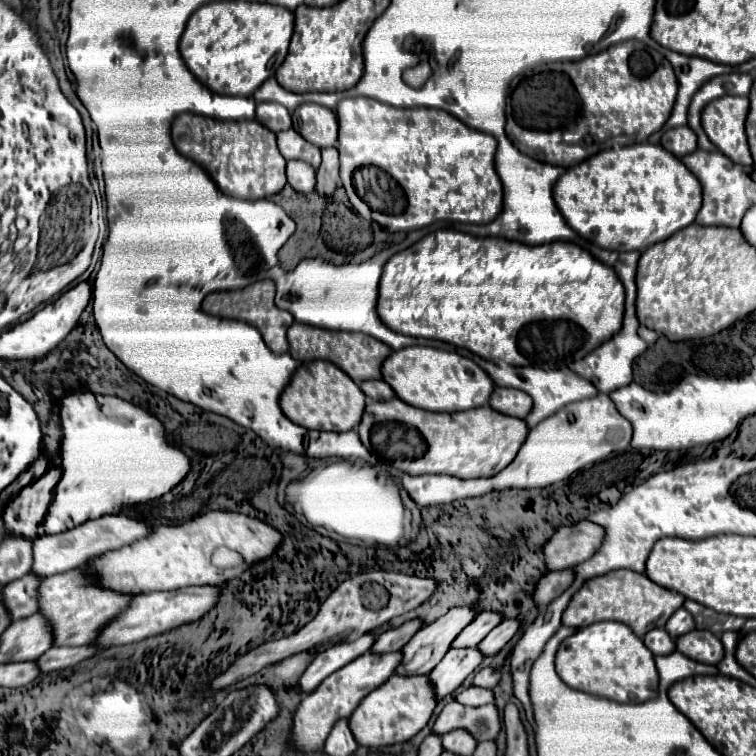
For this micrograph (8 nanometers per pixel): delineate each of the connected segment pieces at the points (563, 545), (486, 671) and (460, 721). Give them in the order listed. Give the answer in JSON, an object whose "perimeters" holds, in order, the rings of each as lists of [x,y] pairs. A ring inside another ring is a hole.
{"perimeters":[[[[579,521],[569,527],[559,527],[545,543],[545,563],[549,571],[575,567],[589,557],[605,539],[605,529],[591,521]]],[[[483,667],[483,669],[475,675],[473,683],[479,685],[479,687],[491,687],[491,689],[493,689],[493,687],[499,683],[499,679],[501,679],[501,671],[497,671],[497,669],[493,669],[493,667]]],[[[455,699],[449,701],[443,711],[439,713],[433,731],[439,735],[445,735],[453,729],[467,729],[477,741],[497,739],[497,733],[501,729],[499,721],[499,709],[495,703],[489,703],[485,707],[461,707]]]]}

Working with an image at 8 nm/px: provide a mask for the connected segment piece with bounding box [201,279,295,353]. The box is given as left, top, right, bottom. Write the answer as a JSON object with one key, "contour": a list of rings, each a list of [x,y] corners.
{"contour":[[[263,279],[257,281],[253,285],[247,285],[243,289],[235,289],[235,291],[217,291],[217,293],[209,293],[201,305],[201,309],[209,315],[217,315],[217,317],[225,317],[225,319],[237,319],[237,321],[245,321],[253,327],[257,327],[265,339],[265,343],[269,345],[271,351],[275,353],[287,353],[289,351],[289,341],[287,341],[287,327],[293,325],[293,315],[289,311],[283,311],[275,305],[275,285],[271,279]]]}

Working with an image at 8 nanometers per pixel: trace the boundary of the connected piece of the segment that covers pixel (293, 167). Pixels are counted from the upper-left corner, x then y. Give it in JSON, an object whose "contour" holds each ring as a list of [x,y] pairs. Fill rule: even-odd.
{"contour":[[[287,161],[287,183],[299,193],[311,193],[317,183],[317,169],[309,167],[309,163]]]}

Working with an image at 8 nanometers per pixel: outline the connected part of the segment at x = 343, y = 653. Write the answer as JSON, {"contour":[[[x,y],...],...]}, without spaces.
{"contour":[[[365,633],[357,637],[355,641],[339,641],[323,651],[319,651],[313,659],[313,663],[307,667],[303,677],[299,679],[299,685],[303,691],[313,691],[325,677],[335,673],[337,669],[345,667],[365,651],[369,651],[375,643],[375,633]]]}

